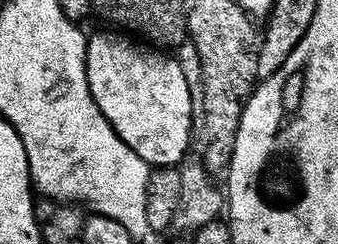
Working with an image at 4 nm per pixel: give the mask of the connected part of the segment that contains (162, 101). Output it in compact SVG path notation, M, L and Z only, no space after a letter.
M115 31L92 36L87 43L87 78L93 91L101 115L109 119L113 131L141 159L152 167L179 167L184 164L183 156L193 145L193 122L197 117L197 101L191 98L193 86L187 81L185 71L181 71L178 60L163 51L151 47L138 49L132 38Z

